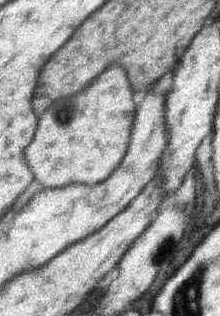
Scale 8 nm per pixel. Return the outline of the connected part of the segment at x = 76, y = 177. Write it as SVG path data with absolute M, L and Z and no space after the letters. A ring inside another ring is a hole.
M113 63L93 79L91 84L75 96L63 97L47 107L41 116L41 128L37 128L37 140L27 146L24 155L39 184L47 189L69 184L103 183L124 160L127 144L131 143L132 127L136 118L136 104L133 102L134 90L127 72L120 64Z

